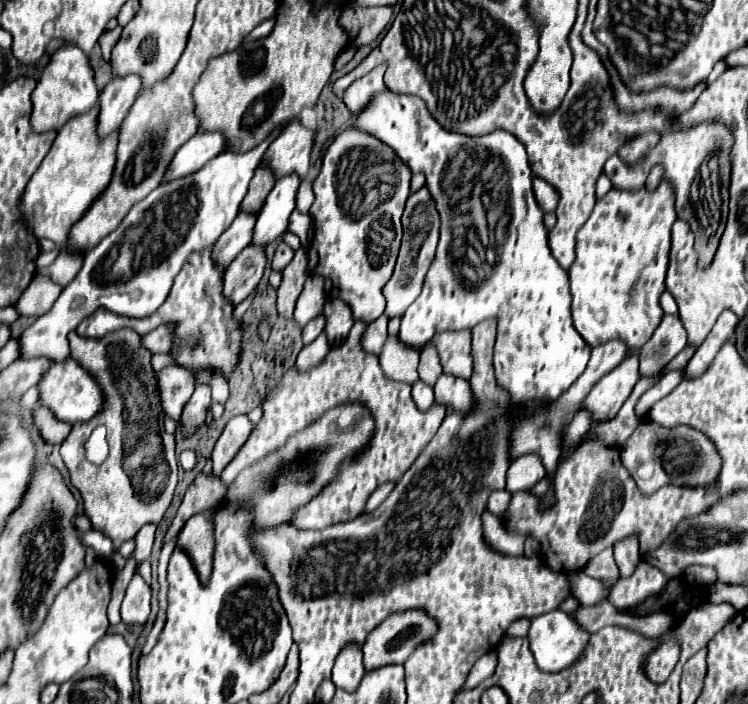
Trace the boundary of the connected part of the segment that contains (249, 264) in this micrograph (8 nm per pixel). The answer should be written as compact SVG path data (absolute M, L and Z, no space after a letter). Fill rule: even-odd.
M246 246L226 268L224 294L230 302L240 304L246 296L254 292L266 268L266 252L264 246Z

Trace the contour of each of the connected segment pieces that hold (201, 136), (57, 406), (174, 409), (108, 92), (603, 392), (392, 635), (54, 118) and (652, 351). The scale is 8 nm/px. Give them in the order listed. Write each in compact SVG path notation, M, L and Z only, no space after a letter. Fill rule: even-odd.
M198 132L190 138L174 156L170 168L164 174L164 182L194 174L208 160L216 158L226 150L226 140L222 132Z
M68 360L66 364L54 362L54 366L40 380L40 398L38 400L42 402L42 406L46 406L54 414L58 414L56 418L60 418L62 422L74 422L74 424L88 422L90 418L100 414L106 404L104 392L100 390L94 376L90 372L86 372L78 362L72 362L72 360Z
M174 364L156 372L156 380L158 380L158 390L160 390L164 414L178 420L184 404L188 402L190 394L194 392L196 380L192 378L192 374L188 370L178 368Z
M138 74L122 78L114 76L108 82L108 86L100 94L100 116L98 116L100 136L108 136L110 132L118 130L140 90L142 90L142 80L138 78Z
M631 353L630 358L594 384L582 404L582 410L590 410L594 424L613 419L621 408L621 399L629 397L631 387L635 386L639 377L639 357Z
M420 610L396 612L396 614L388 616L378 628L372 630L372 634L366 638L366 642L362 646L364 670L370 672L370 670L376 670L376 668L382 668L382 666L388 666L388 664L404 664L404 660L410 656L414 646L432 638L436 628L438 628L438 624L430 616L422 614Z
M64 44L56 52L52 52L48 66L44 68L36 90L32 92L32 128L36 132L60 130L70 118L76 114L88 112L98 102L98 90L94 84L94 70L90 66L90 58L78 50L74 44Z
M666 314L658 326L658 330L652 334L652 338L640 348L640 374L642 376L658 376L662 370L670 364L670 360L686 346L686 332L682 332L682 322L678 316Z

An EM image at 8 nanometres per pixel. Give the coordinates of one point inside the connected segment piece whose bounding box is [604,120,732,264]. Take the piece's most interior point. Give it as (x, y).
(701, 195)

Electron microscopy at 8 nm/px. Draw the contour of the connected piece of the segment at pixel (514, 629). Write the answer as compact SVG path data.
M520 618L520 620L516 620L516 622L506 630L506 636L508 636L508 638L526 638L528 628L530 628L530 620L528 620L528 618Z

